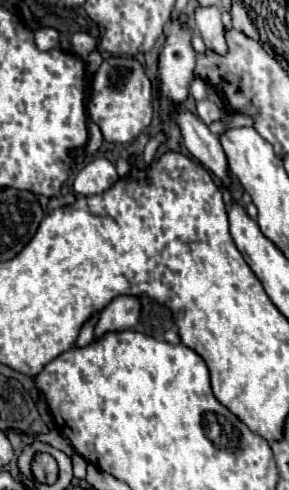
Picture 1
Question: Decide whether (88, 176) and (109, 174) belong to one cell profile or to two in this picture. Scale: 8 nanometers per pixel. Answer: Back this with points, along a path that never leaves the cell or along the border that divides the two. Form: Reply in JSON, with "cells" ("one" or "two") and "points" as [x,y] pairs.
{"cells":"one","points":[[97,167]]}

